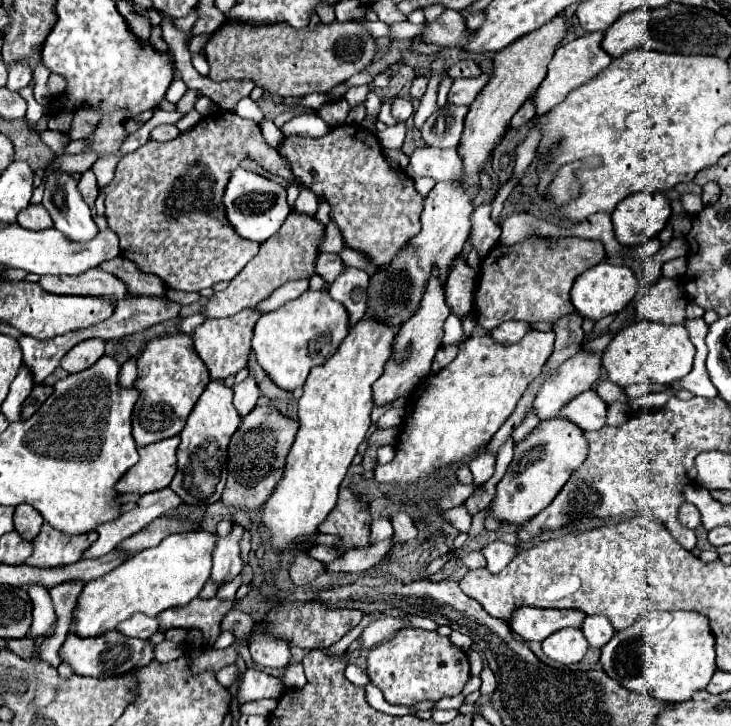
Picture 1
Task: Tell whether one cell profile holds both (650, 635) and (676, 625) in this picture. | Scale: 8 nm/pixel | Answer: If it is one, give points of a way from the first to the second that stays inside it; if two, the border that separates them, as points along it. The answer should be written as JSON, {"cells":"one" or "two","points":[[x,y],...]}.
{"cells":"one","points":[[654,638]]}

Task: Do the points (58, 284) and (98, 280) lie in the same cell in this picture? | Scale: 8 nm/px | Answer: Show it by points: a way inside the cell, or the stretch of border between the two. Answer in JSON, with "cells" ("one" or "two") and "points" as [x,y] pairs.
{"cells":"one","points":[[79,285]]}

